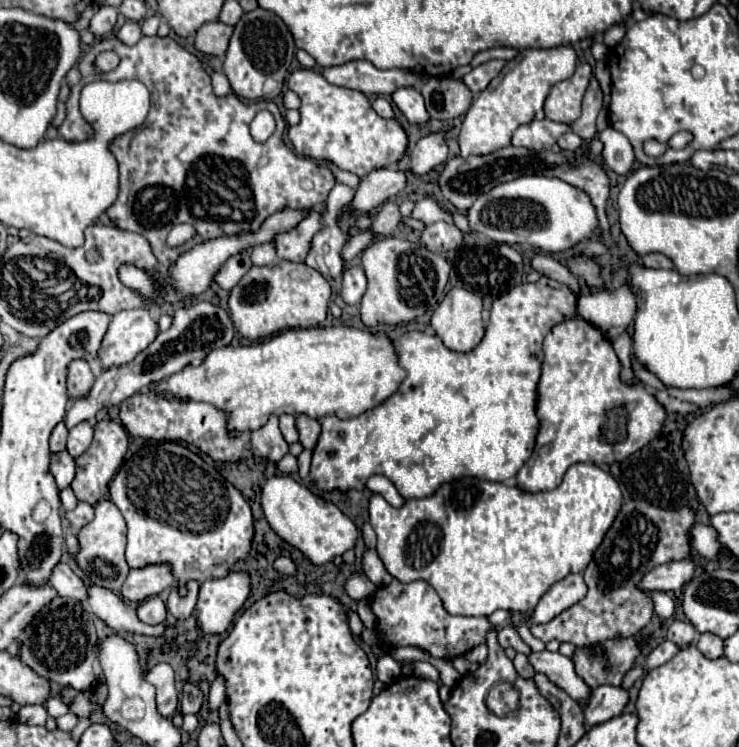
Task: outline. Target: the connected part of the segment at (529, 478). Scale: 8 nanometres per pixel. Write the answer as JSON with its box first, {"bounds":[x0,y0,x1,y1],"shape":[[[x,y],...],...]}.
{"bounds":[518,319,666,491],"shape":[[[572,319],[572,321],[564,321],[564,323],[558,323],[544,339],[544,363],[542,363],[542,377],[540,377],[540,383],[538,383],[538,417],[540,417],[540,433],[536,437],[536,447],[534,447],[534,453],[532,457],[524,463],[524,467],[518,471],[518,485],[526,491],[550,491],[550,489],[556,489],[566,473],[566,469],[574,463],[596,463],[596,465],[602,465],[602,463],[614,463],[614,461],[620,461],[622,457],[628,457],[632,453],[636,453],[638,449],[642,449],[648,441],[652,441],[658,431],[662,429],[662,423],[666,419],[666,409],[664,405],[660,405],[660,401],[656,401],[656,397],[646,389],[646,385],[642,381],[634,381],[634,383],[626,383],[620,379],[620,373],[622,373],[622,365],[620,365],[620,359],[616,357],[616,351],[612,347],[612,341],[602,335],[600,329],[596,329],[594,325],[588,325],[588,321],[584,319]]]}

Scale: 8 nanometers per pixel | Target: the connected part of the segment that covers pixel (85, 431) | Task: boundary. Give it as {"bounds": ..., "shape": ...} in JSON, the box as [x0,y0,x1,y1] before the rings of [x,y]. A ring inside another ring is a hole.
{"bounds":[68,421,94,459],"shape":[[[86,421],[70,429],[70,433],[68,433],[68,453],[74,459],[80,457],[80,453],[84,453],[88,449],[88,445],[92,443],[92,433],[94,433],[94,429]]]}

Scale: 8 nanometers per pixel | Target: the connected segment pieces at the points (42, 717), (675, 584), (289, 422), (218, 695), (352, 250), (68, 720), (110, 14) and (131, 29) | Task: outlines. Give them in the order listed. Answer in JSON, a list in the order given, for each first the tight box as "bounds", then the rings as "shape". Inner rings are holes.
[{"bounds":[17,706,47,725],"shape":[[[23,706],[17,713],[18,721],[28,725],[43,725],[47,720],[47,713],[43,706]]]},{"bounds":[638,561,696,593],"shape":[[[670,561],[664,565],[654,567],[652,571],[648,571],[640,583],[638,589],[646,591],[646,593],[654,593],[654,591],[676,591],[680,589],[684,583],[688,583],[694,575],[696,565],[692,561]]]},{"bounds":[280,415,298,445],"shape":[[[280,415],[280,431],[284,435],[284,439],[292,445],[298,441],[298,433],[296,433],[296,419],[292,415]]]},{"bounds":[208,675,226,711],"shape":[[[218,675],[214,683],[210,685],[210,695],[208,695],[208,709],[216,711],[222,703],[226,701],[226,679],[224,675]]]},{"bounds":[342,231,376,261],"shape":[[[360,231],[358,235],[350,237],[342,249],[342,257],[344,261],[352,261],[356,255],[360,255],[372,241],[376,239],[376,233],[372,231]]]},{"bounds":[56,711,78,731],"shape":[[[70,711],[70,713],[62,715],[62,717],[58,717],[56,723],[58,723],[58,727],[60,727],[62,731],[72,731],[72,729],[76,727],[76,723],[78,723],[78,715]]]},{"bounds":[90,5,118,37],"shape":[[[102,5],[96,11],[96,15],[92,17],[92,21],[90,21],[90,31],[96,37],[104,37],[104,35],[108,35],[114,29],[116,19],[118,19],[118,9],[110,7],[110,5]]]},{"bounds":[116,21,142,45],"shape":[[[128,21],[126,25],[120,27],[120,31],[116,33],[116,37],[124,43],[124,45],[136,45],[136,41],[140,41],[142,33],[140,33],[140,25],[134,21]]]}]

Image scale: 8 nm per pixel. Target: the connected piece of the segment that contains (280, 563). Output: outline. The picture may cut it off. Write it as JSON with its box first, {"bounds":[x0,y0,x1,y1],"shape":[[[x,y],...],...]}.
{"bounds":[274,557,296,575],"shape":[[[280,557],[280,559],[276,559],[274,567],[276,567],[276,571],[280,571],[280,573],[284,573],[284,575],[294,575],[294,573],[296,573],[296,565],[294,565],[294,561],[292,561],[290,557]]]}

